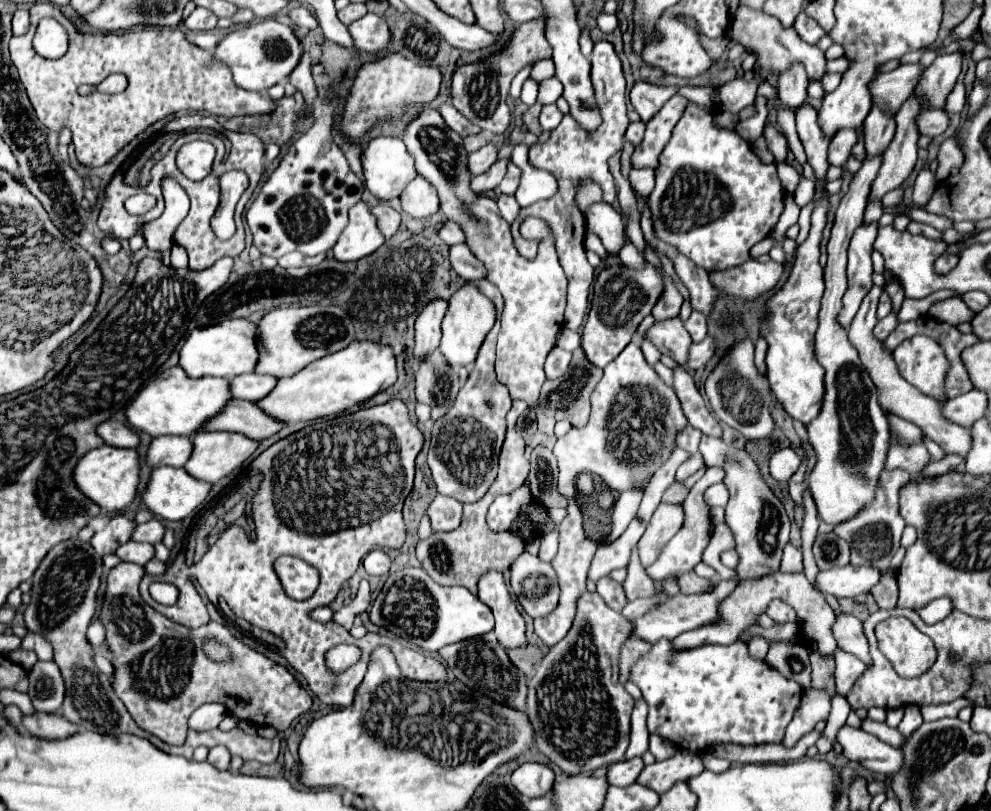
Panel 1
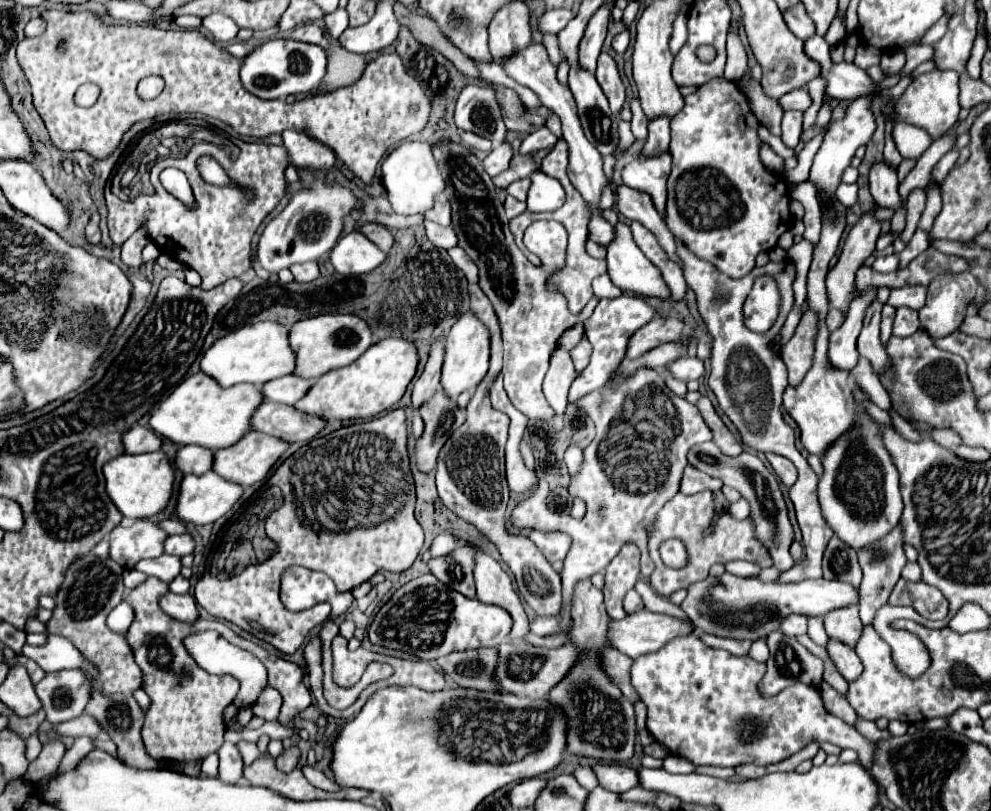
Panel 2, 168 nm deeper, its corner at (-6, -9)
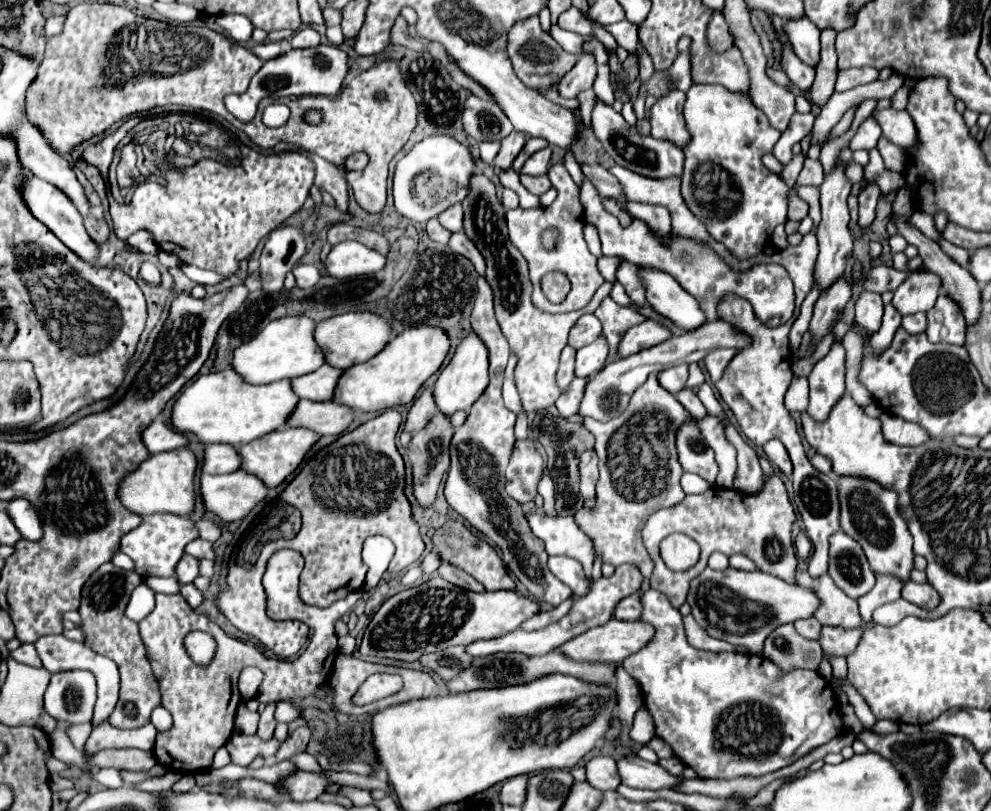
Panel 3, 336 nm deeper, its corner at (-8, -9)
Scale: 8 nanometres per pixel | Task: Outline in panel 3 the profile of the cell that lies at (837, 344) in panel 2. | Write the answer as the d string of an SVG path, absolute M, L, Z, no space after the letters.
M834 341L828 355L820 359L812 373L808 375L810 381L810 405L808 413L814 419L828 417L828 409L836 405L836 401L844 393L844 375L846 375L846 349L840 341Z

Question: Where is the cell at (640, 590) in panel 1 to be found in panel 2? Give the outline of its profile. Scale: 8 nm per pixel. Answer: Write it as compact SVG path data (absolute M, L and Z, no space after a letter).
M630 591L630 593L626 595L626 599L624 599L624 607L626 607L626 613L636 613L636 611L640 611L640 609L644 607L642 597L640 597L636 591Z

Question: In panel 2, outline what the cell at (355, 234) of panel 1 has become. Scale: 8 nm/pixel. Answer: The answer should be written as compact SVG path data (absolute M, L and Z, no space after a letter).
M358 231L344 235L330 251L330 263L340 275L370 273L384 259L386 259L386 253L382 253L370 239L366 239Z

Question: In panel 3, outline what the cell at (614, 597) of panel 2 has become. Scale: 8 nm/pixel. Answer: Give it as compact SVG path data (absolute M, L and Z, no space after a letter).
M624 563L624 565L618 565L614 569L614 573L610 577L600 577L594 581L592 585L592 593L588 593L588 597L582 597L582 599L576 599L572 609L568 611L566 617L562 617L560 621L540 629L540 631L524 631L524 629L516 629L504 637L498 637L498 639L488 639L488 641L476 641L472 645L468 645L468 653L474 653L474 657L482 657L482 655L492 655L492 653L528 653L528 655L544 655L544 653L550 653L550 651L556 651L560 649L566 641L570 641L572 637L578 637L580 633L592 629L592 627L598 627L598 625L604 625L606 621L610 621L614 617L614 609L616 605L628 597L628 595L634 595L640 591L640 583L642 583L642 573L636 565L632 563Z

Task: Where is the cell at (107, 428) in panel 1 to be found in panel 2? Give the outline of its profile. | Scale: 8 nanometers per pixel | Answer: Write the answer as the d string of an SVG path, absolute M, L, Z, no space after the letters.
M134 425L124 435L126 453L152 453L158 451L160 445L162 445L162 437L158 437L152 429L146 429L142 425Z

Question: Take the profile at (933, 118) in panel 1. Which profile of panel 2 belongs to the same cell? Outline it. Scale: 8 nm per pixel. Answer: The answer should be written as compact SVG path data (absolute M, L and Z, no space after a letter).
M896 123L892 129L892 139L904 159L918 159L932 143L924 129L910 123Z

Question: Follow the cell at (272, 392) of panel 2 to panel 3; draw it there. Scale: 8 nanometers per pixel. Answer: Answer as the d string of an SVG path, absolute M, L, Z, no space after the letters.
M322 365L320 369L296 377L290 381L292 391L300 399L310 399L310 401L328 401L332 397L332 387L336 387L336 381L340 377L340 369L332 369L328 365Z

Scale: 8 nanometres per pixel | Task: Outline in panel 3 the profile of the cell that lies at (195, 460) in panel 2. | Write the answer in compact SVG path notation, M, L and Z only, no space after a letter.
M206 445L202 473L222 475L240 469L240 457L232 445Z

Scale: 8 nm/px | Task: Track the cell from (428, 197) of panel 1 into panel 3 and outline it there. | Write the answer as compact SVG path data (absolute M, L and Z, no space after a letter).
M452 205L450 209L446 209L444 213L438 215L438 221L448 229L448 231L462 231L462 209L460 205Z

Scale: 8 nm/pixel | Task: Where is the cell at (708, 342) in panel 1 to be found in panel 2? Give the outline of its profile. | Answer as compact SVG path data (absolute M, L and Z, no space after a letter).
M680 357L678 361L674 361L668 367L670 375L674 375L674 379L680 379L684 383L692 381L692 379L700 379L704 373L704 365L698 357Z

